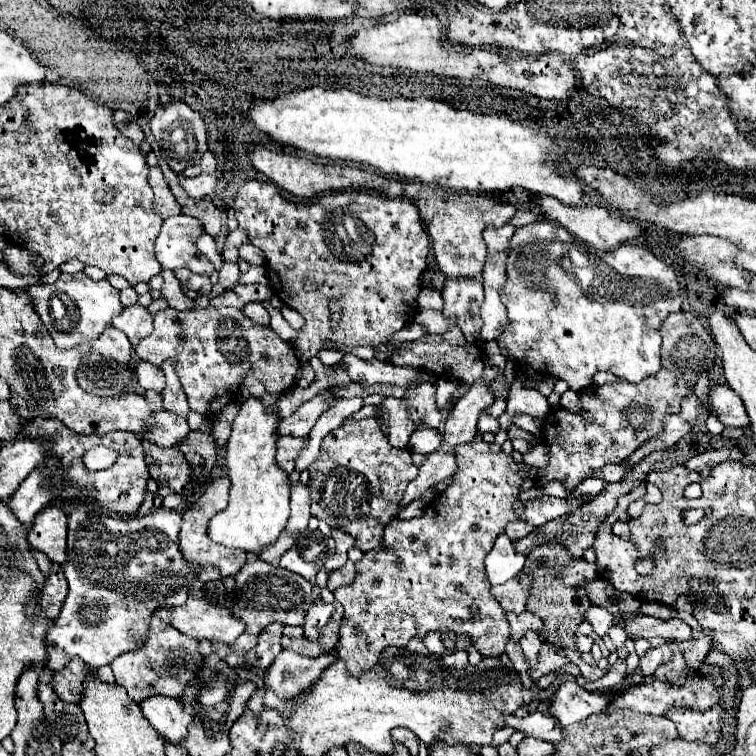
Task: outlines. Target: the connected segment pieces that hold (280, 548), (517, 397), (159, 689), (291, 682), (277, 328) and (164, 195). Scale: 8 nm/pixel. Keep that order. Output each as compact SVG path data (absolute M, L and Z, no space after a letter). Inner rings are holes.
M297 482L295 486L291 486L291 516L289 516L289 524L287 530L283 532L283 538L279 538L279 542L275 546L269 546L265 550L263 560L265 562L275 562L283 556L283 552L287 552L295 538L299 534L303 534L303 530L307 528L311 514L309 514L309 488L303 482Z
M515 376L511 382L511 396L507 400L507 410L497 420L501 426L509 428L511 418L515 414L528 414L537 416L537 418L545 418L549 412L550 405L547 398L540 395L535 389L524 388L519 376Z
M151 616L149 632L147 632L147 640L143 642L143 648L135 652L125 652L123 656L117 656L111 662L115 682L123 686L135 702L141 702L143 698L155 694L163 694L171 698L183 696L185 686L189 684L189 680L195 678L201 666L203 666L203 656L197 650L197 642L191 640L189 636L183 636L179 630L171 628L167 622L159 620L157 616Z
M281 650L273 666L265 674L265 684L283 700L299 696L307 686L311 686L321 672L333 662L335 652L323 652L323 656L299 656L291 650ZM289 672L289 678L285 678Z
M267 304L265 306L267 310L269 310L270 320L270 328L285 340L285 342L293 342L295 338L297 338L297 330L293 330L289 324L287 324L287 320L283 318L283 314L277 310L277 308L273 308L271 304Z
M153 166L149 170L149 182L151 182L151 188L155 192L155 200L153 200L153 208L155 212L161 216L161 218L169 218L169 216L175 216L175 214L181 214L181 208L177 208L177 202L163 178L163 172L159 166Z

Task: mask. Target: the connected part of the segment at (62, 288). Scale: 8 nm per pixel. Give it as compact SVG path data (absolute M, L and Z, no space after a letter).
M85 272L61 274L53 284L35 284L27 288L35 302L35 310L47 326L57 348L73 348L87 340L101 336L105 326L123 310L119 302L119 290L115 290L107 280L91 280Z

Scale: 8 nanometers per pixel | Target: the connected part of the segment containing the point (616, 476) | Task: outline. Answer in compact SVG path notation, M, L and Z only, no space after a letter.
M607 464L599 470L595 470L593 478L605 480L605 482L617 482L617 480L623 480L627 474L629 474L629 470L623 470L623 464Z

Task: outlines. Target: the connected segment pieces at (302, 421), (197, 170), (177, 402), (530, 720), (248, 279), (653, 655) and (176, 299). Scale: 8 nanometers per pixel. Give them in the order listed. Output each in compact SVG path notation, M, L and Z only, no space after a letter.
M319 392L315 398L305 402L293 416L279 422L279 436L307 436L333 400L335 398L329 392Z
M207 152L205 156L203 156L203 160L197 164L197 166L191 166L191 168L187 168L185 172L183 172L183 176L197 176L197 174L201 174L201 172L215 172L215 156L211 154L211 152Z
M165 362L161 368L163 368L165 378L167 378L167 384L165 384L163 392L161 392L161 396L163 396L163 410L169 410L169 412L173 412L177 416L187 418L189 406L187 406L185 394L181 392L181 384L179 384L179 378L175 374L175 364L173 362Z
M539 710L525 718L515 718L511 714L507 716L507 720L503 720L503 728L513 728L525 736L537 736L539 740L547 740L551 744L557 744L563 740L563 732L557 720L551 718L547 712L539 712Z
M251 266L247 274L241 276L239 280L241 284L251 284L251 282L257 282L257 284L267 284L267 272L263 266Z
M659 646L659 648L651 648L643 658L641 658L641 664L639 664L639 670L643 672L645 676L651 676L661 664L669 662L673 656L671 648L669 646Z
M161 270L161 276L165 280L163 284L163 296L167 300L167 304L175 310L191 310L195 306L195 300L187 298L181 288L179 288L179 280L175 278L173 270Z

